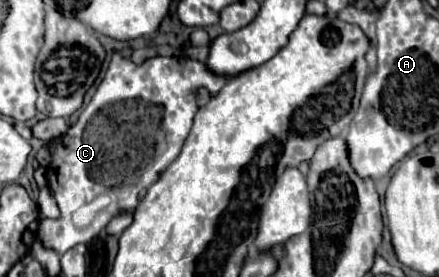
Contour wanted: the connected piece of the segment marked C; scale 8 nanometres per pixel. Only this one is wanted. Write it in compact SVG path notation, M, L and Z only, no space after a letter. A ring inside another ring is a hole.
M115 51L89 105L79 113L79 119L67 133L49 145L51 161L47 165L47 185L59 203L61 217L39 223L37 237L41 245L63 255L77 243L89 243L121 213L119 205L123 195L125 211L133 211L139 191L147 189L161 169L177 159L189 135L193 115L197 113L197 89L207 87L217 95L223 85L225 77L209 73L201 61L187 57L151 57L135 65ZM99 195L107 195L109 205L99 209L89 223L77 225L75 213Z

